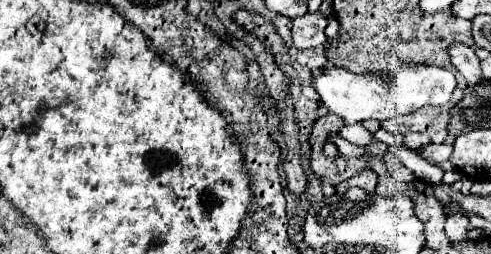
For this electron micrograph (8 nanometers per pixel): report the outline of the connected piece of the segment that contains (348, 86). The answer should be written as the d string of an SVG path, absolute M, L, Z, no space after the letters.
M404 63L400 69L400 79L386 83L384 77L378 73L352 73L348 69L338 69L334 65L328 65L324 73L312 81L312 85L320 95L320 103L330 113L342 117L346 123L360 123L366 119L374 119L382 123L396 115L412 113L424 105L448 103L456 87L456 77L452 71L436 65Z

